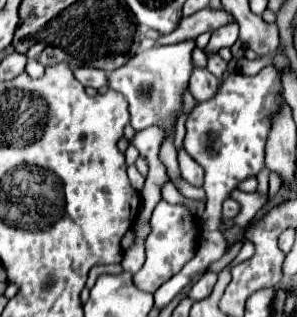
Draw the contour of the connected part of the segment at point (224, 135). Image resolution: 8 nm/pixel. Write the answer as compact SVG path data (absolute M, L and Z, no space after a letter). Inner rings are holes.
M273 65L263 67L257 75L229 75L219 93L205 101L197 103L185 121L185 151L205 169L205 193L207 207L201 215L203 231L217 231L223 223L219 215L221 203L229 197L233 189L247 177L255 177L265 167L265 141L271 129L271 119L277 105L277 93L281 93L279 71Z

